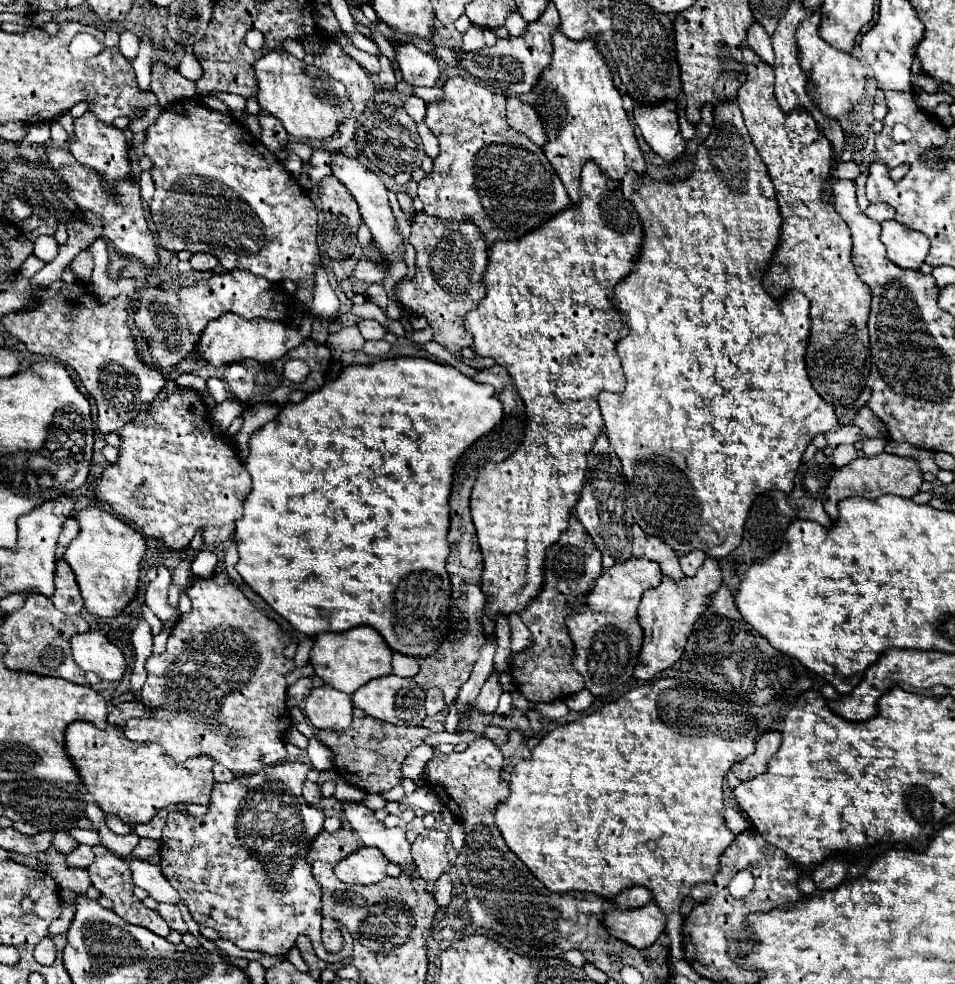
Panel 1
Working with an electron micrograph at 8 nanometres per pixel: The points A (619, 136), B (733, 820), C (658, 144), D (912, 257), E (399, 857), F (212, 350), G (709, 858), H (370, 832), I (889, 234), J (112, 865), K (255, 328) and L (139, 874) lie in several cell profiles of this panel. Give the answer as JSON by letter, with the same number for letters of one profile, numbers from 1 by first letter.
{"A":1,"B":2,"C":3,"D":4,"E":5,"F":6,"G":7,"H":5,"I":4,"J":8,"K":6,"L":9}

